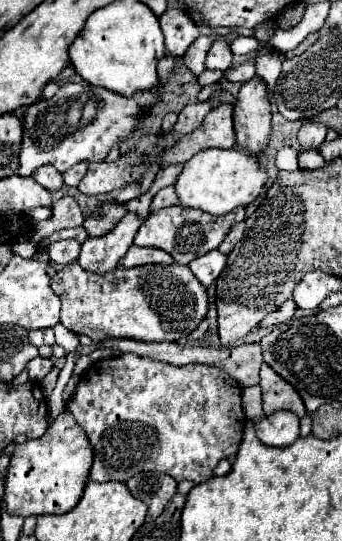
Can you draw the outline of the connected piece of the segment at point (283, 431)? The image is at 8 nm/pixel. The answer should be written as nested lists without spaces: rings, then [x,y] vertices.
[[[289,410],[265,416],[255,422],[255,434],[263,444],[269,446],[289,446],[299,438],[299,416]]]

